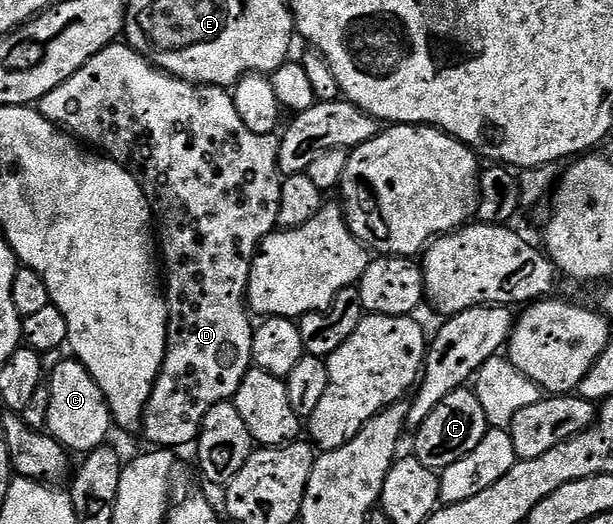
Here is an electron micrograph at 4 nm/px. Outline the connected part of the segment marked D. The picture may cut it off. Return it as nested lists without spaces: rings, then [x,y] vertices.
[[[115,43],[104,47],[104,51],[100,51],[92,59],[88,59],[88,63],[84,63],[84,67],[80,67],[80,71],[76,71],[76,75],[72,75],[72,79],[68,79],[60,87],[56,87],[52,91],[48,91],[48,95],[44,95],[40,100],[36,102],[36,108],[42,116],[46,117],[50,121],[54,122],[59,127],[65,127],[79,142],[85,143],[87,146],[93,147],[95,150],[101,151],[110,160],[122,165],[127,169],[131,175],[136,179],[136,183],[144,191],[146,200],[152,210],[153,220],[156,222],[156,233],[158,229],[158,241],[162,244],[162,253],[160,249],[160,257],[166,260],[166,273],[164,269],[164,296],[166,299],[166,306],[168,307],[168,331],[166,332],[166,358],[162,364],[162,370],[158,372],[158,378],[154,384],[154,390],[150,393],[150,398],[146,404],[146,410],[142,416],[142,427],[140,430],[141,436],[146,436],[151,441],[151,446],[161,447],[163,449],[169,449],[171,451],[178,451],[181,445],[193,446],[198,440],[198,432],[200,427],[204,423],[204,415],[208,415],[208,411],[212,411],[212,407],[216,407],[216,403],[221,401],[228,401],[234,398],[236,391],[240,387],[240,383],[244,379],[244,375],[252,368],[252,362],[254,356],[252,355],[252,339],[254,338],[255,326],[250,325],[252,320],[252,314],[246,304],[246,292],[248,291],[248,279],[250,278],[250,272],[252,271],[252,263],[254,262],[254,256],[258,253],[258,249],[262,246],[262,241],[269,233],[275,232],[278,225],[278,212],[280,211],[280,191],[282,190],[282,182],[284,180],[281,171],[278,169],[278,142],[279,138],[274,133],[268,135],[256,135],[256,131],[248,131],[248,127],[244,127],[244,122],[240,120],[240,115],[236,115],[236,107],[234,106],[233,96],[225,88],[216,85],[194,85],[191,81],[181,81],[179,77],[173,77],[171,73],[166,73],[162,69],[157,69],[150,61],[145,61],[136,52],[135,49],[131,49],[129,45],[125,43]]]

